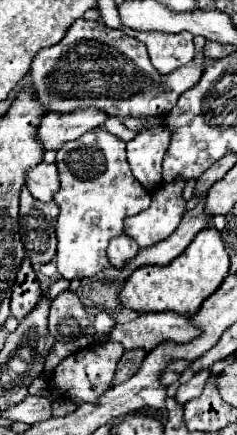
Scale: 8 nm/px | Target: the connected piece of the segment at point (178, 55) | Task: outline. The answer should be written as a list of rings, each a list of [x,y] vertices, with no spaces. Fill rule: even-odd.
[[[121,26],[125,34],[138,38],[146,44],[152,66],[160,74],[170,74],[180,66],[186,66],[194,58],[194,36],[190,32],[180,34],[162,34],[158,31],[135,31]]]

